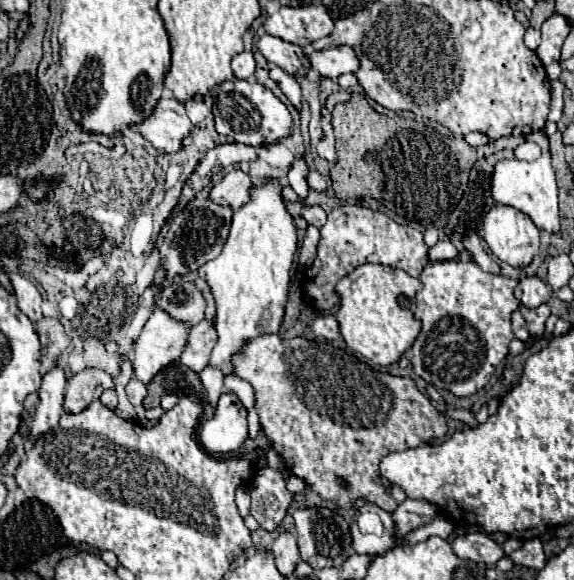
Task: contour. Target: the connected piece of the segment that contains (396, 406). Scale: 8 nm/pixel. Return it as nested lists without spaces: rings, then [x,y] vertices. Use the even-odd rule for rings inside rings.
[[[259,335],[243,347],[233,359],[233,365],[235,375],[249,381],[255,389],[255,409],[261,429],[283,459],[287,471],[303,479],[321,499],[333,501],[343,509],[351,509],[357,499],[365,499],[385,511],[393,511],[397,501],[375,481],[379,461],[391,451],[405,451],[431,439],[441,439],[447,433],[445,415],[441,415],[415,387],[413,379],[379,373],[355,355],[329,343],[317,343],[305,337],[281,339],[279,335]],[[337,477],[343,477],[347,487],[341,487],[335,481]]]

